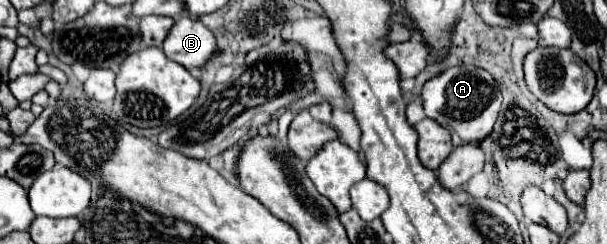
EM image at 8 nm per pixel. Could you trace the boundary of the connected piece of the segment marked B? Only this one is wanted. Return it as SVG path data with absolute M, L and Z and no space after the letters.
M182 16L170 28L162 50L170 60L190 70L200 68L212 56L212 52L216 50L216 40L200 20Z

